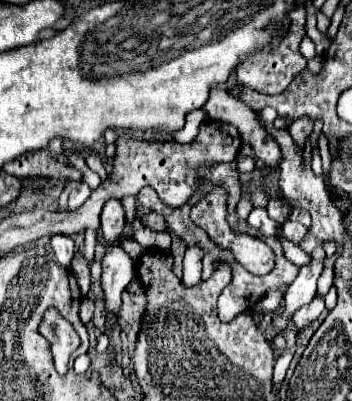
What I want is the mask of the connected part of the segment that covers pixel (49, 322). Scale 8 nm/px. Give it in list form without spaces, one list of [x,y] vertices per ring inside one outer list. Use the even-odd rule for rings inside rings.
[[[50,307],[44,313],[42,323],[38,327],[38,333],[42,333],[44,339],[50,345],[56,371],[60,375],[64,375],[68,371],[68,359],[70,359],[70,355],[80,345],[78,333],[74,331],[74,327],[66,319],[62,319],[62,315],[58,313],[58,309],[54,309],[54,307]]]

